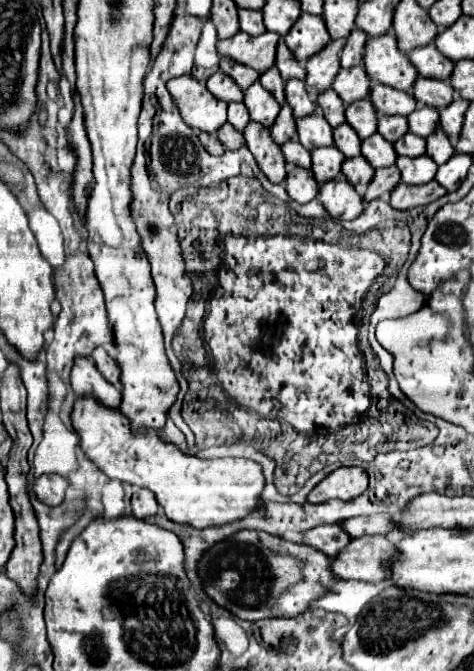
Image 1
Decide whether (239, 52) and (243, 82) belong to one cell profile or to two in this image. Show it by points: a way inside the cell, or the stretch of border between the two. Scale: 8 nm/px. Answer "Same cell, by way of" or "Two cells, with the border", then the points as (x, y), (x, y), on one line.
Two cells, with the border (221, 58), (227, 58), (241, 65), (248, 66), (248, 68), (253, 68), (260, 74)

